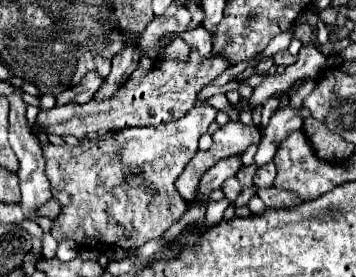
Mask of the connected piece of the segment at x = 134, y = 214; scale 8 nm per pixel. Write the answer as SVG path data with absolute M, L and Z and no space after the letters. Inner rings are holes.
M202 107L190 109L182 119L162 127L128 127L102 141L84 139L78 147L52 147L50 143L42 145L46 157L46 175L50 179L54 197L62 205L60 215L52 223L52 237L56 241L72 239L80 247L94 247L96 243L102 243L132 251L142 247L146 241L164 235L164 231L180 221L188 209L188 203L180 197L180 193L176 193L176 177L180 177L184 165L196 155L198 139L202 133L206 133L214 117L214 107Z

